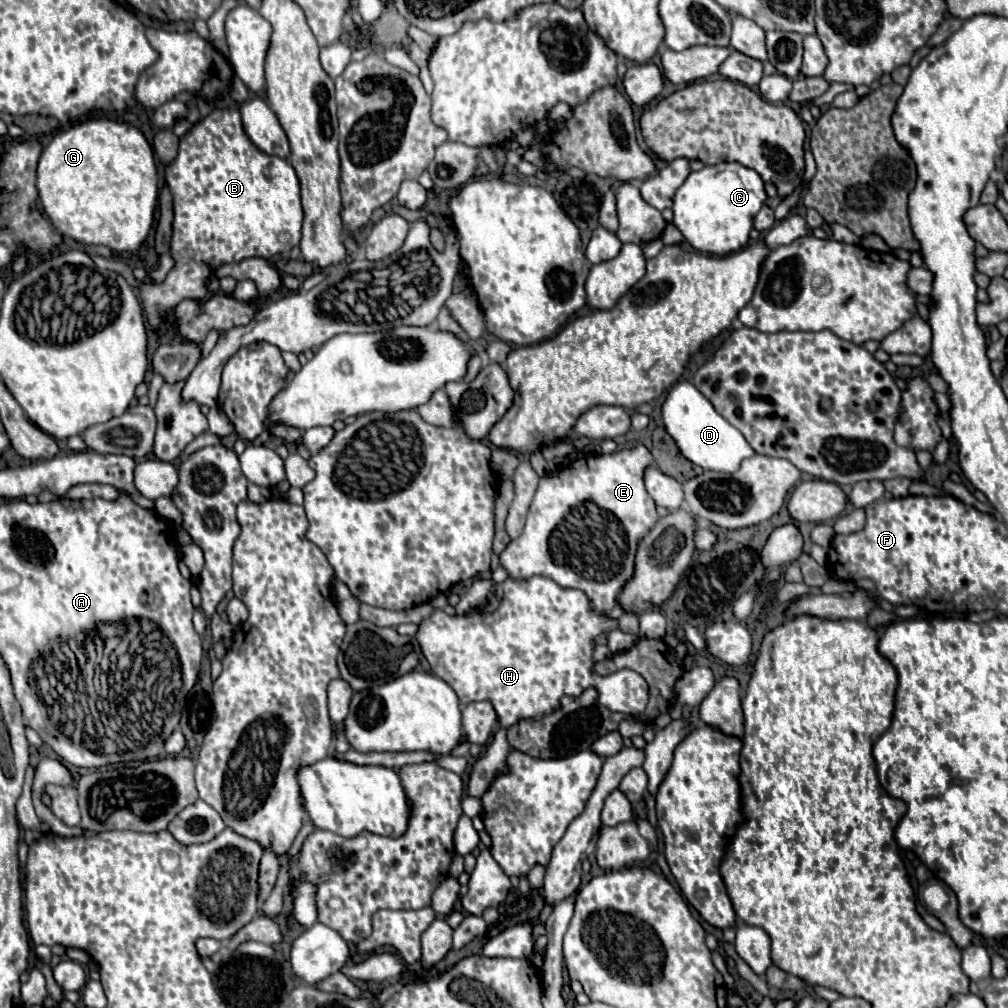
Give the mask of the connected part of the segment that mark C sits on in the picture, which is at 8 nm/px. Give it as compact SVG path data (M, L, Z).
M720 162L704 166L698 172L690 172L684 184L674 194L674 218L672 224L682 232L686 242L708 254L738 252L748 244L752 230L752 218L766 204L764 182L752 168L738 162Z

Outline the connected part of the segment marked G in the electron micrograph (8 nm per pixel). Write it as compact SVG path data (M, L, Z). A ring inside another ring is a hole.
M90 118L55 134L40 154L36 188L44 214L48 216L52 226L62 236L68 236L80 244L100 244L108 246L112 252L137 254L148 232L152 230L158 200L154 154L142 132L124 121Z

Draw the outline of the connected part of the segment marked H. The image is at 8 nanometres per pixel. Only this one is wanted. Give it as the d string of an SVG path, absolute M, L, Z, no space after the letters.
M532 576L526 580L506 578L504 582L494 582L494 592L498 608L484 616L448 616L442 610L434 610L428 618L418 624L416 640L422 648L424 658L430 664L430 672L446 680L458 694L462 704L470 702L492 702L498 714L498 726L510 728L518 720L542 720L550 712L560 708L562 696L582 696L584 690L594 688L598 692L598 704L612 712L622 712L626 716L638 716L648 704L648 684L646 680L630 669L622 669L610 676L600 676L594 670L594 646L600 634L618 628L618 620L610 618L606 612L594 612L588 596L582 590L562 588L550 578Z

